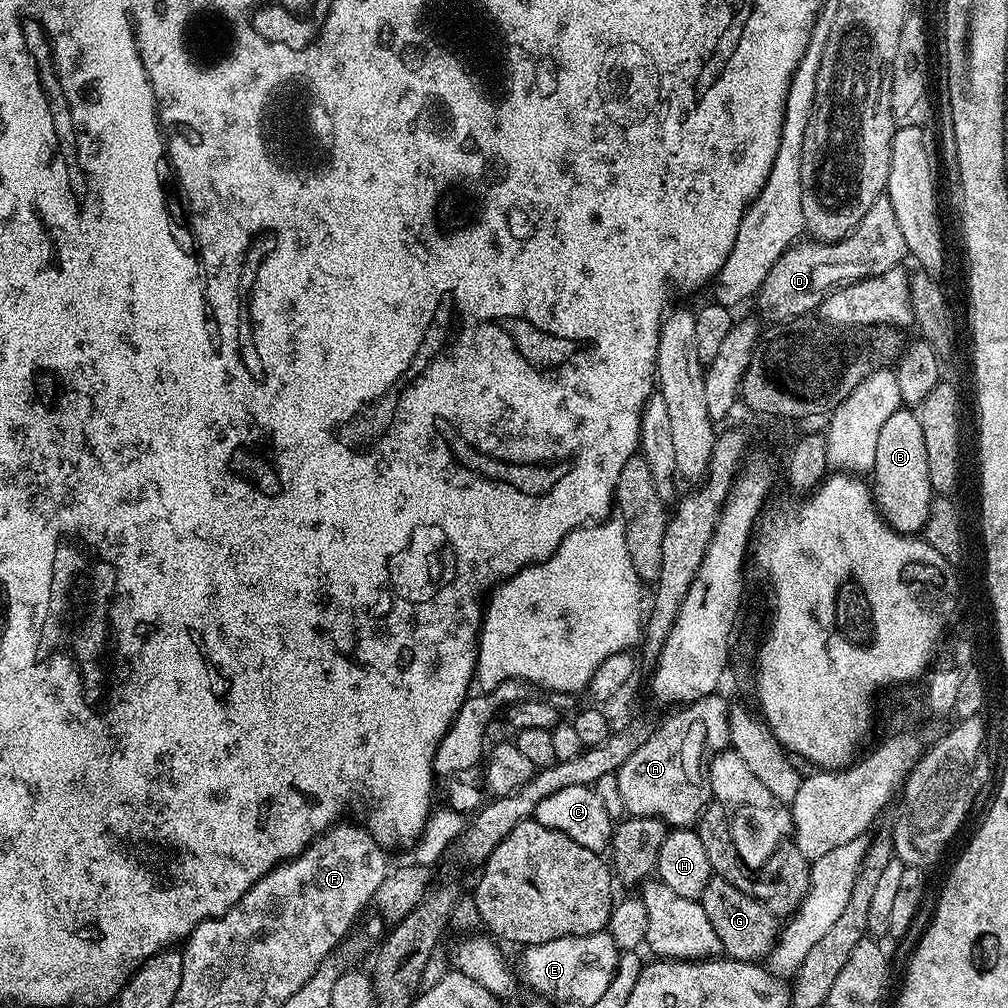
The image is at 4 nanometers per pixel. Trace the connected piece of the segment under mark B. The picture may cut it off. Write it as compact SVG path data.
M902 406L898 411L894 414L890 414L890 418L886 418L886 422L882 426L882 430L878 434L878 450L874 454L874 466L872 467L872 471L870 473L871 479L876 479L876 484L874 483L874 499L881 508L885 519L889 524L892 525L893 528L898 532L902 532L905 534L916 534L921 531L924 527L924 523L926 522L926 518L928 517L929 506L932 504L934 499L934 493L932 490L932 483L930 482L930 474L928 473L928 467L926 466L926 442L922 442L922 426L918 422L918 418L916 417L916 412L913 411L911 407Z

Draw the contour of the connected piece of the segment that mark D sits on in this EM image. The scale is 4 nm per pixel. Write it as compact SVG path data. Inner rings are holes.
M882 195L866 210L858 226L840 240L804 238L787 248L770 267L754 296L754 303L760 307L761 318L772 324L796 320L811 308L812 311L819 309L832 289L868 276L884 276L901 263L899 260L907 252L906 238L902 238L898 218L894 218L894 206L890 206L887 195Z

